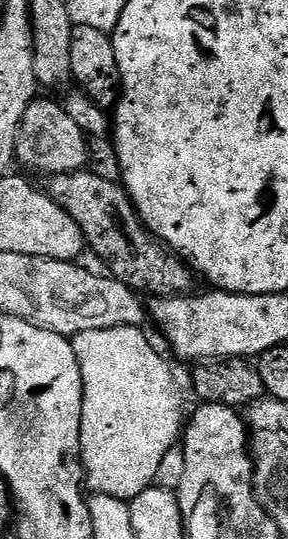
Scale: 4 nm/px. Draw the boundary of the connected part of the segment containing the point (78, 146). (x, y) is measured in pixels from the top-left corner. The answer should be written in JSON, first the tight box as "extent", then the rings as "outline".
{"extent":[17,97,90,177],"outline":[[[38,97],[31,105],[27,105],[27,113],[23,113],[23,121],[17,134],[18,164],[30,167],[33,171],[42,171],[45,177],[62,175],[72,171],[82,170],[89,162],[90,140],[75,125],[71,117],[67,117],[64,106],[60,102],[52,103],[49,99]]]}

